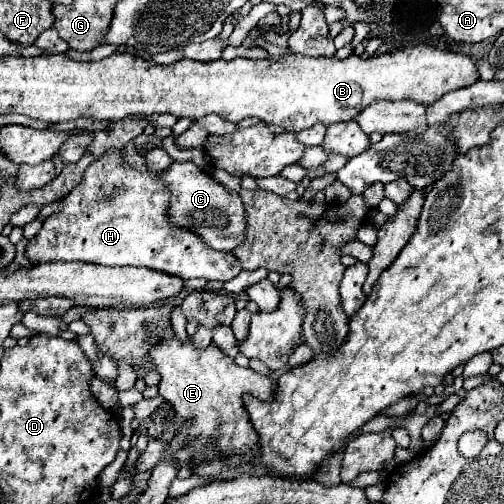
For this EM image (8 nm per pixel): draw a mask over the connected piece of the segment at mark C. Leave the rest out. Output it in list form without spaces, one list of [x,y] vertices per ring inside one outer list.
[[[172,163],[170,169],[162,171],[162,181],[172,191],[170,217],[174,225],[192,229],[212,249],[218,249],[218,251],[230,253],[244,243],[248,223],[246,223],[246,211],[238,193],[224,189],[224,185],[220,185],[212,175],[208,175],[194,163]]]

